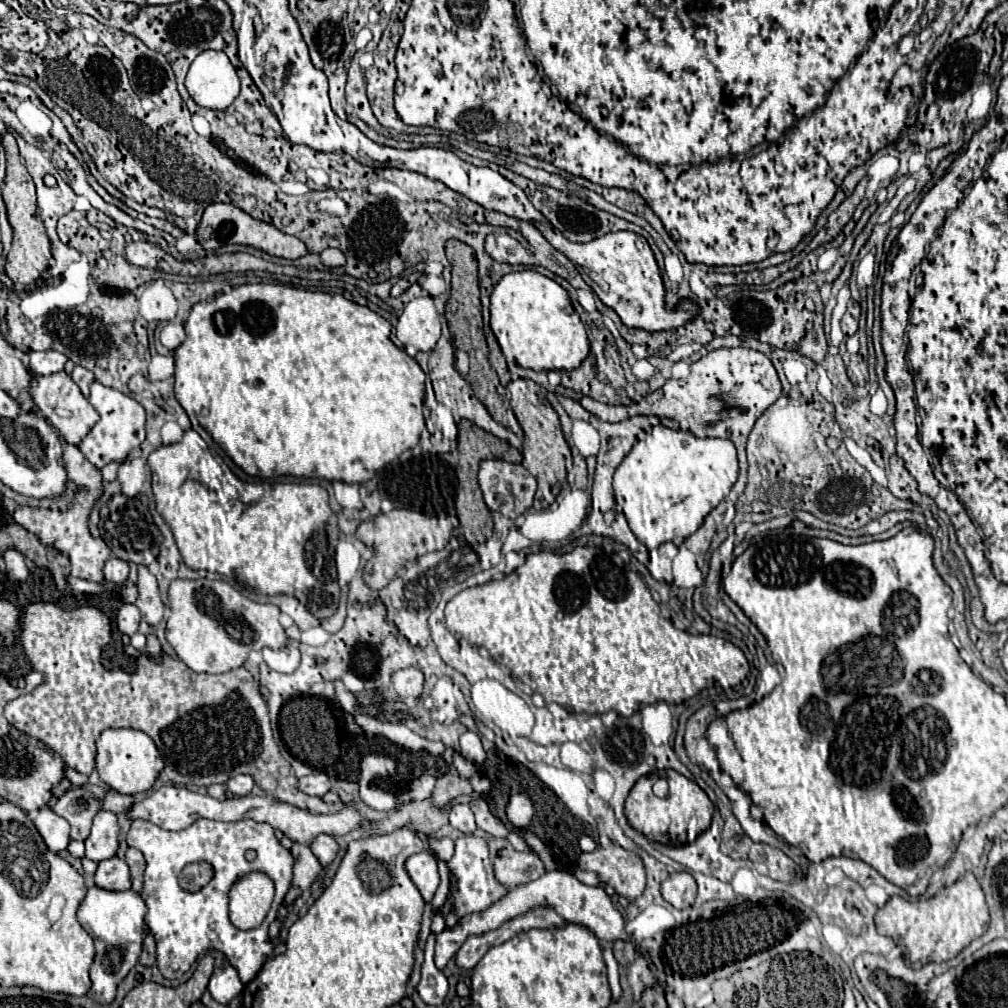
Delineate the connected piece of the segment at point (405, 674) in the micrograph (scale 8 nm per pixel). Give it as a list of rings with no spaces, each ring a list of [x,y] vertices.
[[[404,668],[392,676],[392,684],[398,696],[422,696],[424,674],[418,668]]]

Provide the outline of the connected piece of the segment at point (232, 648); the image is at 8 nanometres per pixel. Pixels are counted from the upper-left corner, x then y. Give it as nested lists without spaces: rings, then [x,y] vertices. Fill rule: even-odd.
[[[174,580],[168,590],[170,618],[166,640],[176,656],[194,672],[222,674],[242,666],[252,650],[286,646],[288,636],[280,626],[280,608],[258,604],[242,596],[224,580]]]

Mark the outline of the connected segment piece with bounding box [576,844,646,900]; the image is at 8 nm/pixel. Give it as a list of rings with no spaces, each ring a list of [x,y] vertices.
[[[610,844],[608,848],[596,848],[594,852],[582,854],[576,866],[596,872],[604,884],[610,884],[628,900],[640,898],[646,888],[646,870],[642,858],[620,844]]]

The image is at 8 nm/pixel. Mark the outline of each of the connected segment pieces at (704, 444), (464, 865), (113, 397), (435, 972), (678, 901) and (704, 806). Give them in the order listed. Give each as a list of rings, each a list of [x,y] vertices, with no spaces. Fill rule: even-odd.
[[[662,424],[654,426],[652,432],[636,442],[626,454],[622,464],[614,472],[614,496],[622,506],[622,512],[628,520],[634,536],[646,544],[648,550],[656,550],[660,544],[670,542],[672,538],[688,538],[698,530],[704,516],[714,510],[730,492],[738,478],[738,460],[736,448],[726,438],[698,438],[692,432],[670,430]]]
[[[468,834],[468,836],[460,836],[456,840],[456,852],[454,852],[452,860],[448,862],[448,870],[450,870],[450,878],[456,884],[456,894],[452,894],[450,904],[458,918],[464,918],[478,910],[486,910],[486,906],[492,906],[508,892],[508,888],[502,886],[494,878],[494,864],[492,864],[490,852],[488,852],[488,842],[480,836]]]
[[[94,382],[90,386],[90,402],[96,408],[96,412],[100,414],[100,420],[94,424],[94,428],[88,432],[88,436],[78,444],[80,452],[96,468],[102,468],[102,466],[106,466],[110,462],[122,462],[146,438],[146,430],[144,430],[146,414],[144,414],[144,408],[136,400],[132,400],[130,396],[126,396],[126,394],[114,390],[114,388],[108,388],[104,384],[100,384],[100,382]]]
[[[430,934],[428,944],[424,948],[424,964],[422,964],[422,978],[418,984],[418,994],[426,1004],[440,1006],[448,994],[448,980],[434,964],[434,934]]]
[[[674,872],[662,882],[662,896],[674,908],[688,908],[696,900],[696,880],[688,872]]]
[[[668,770],[668,784],[670,784],[670,794],[668,798],[658,798],[652,792],[652,784],[656,780],[656,774],[650,778],[640,778],[634,788],[630,790],[626,798],[626,818],[628,822],[642,834],[646,834],[654,842],[662,844],[686,844],[693,842],[711,824],[714,804],[706,796],[706,792],[694,782],[688,780],[686,776]]]

